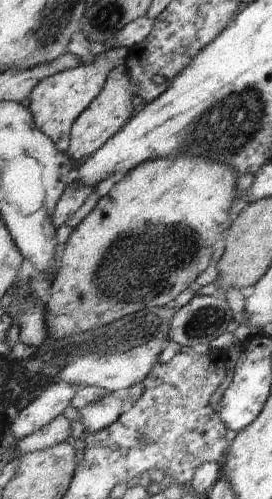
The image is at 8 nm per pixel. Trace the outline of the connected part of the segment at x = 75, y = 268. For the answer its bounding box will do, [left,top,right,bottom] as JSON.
[46,155,237,341]

